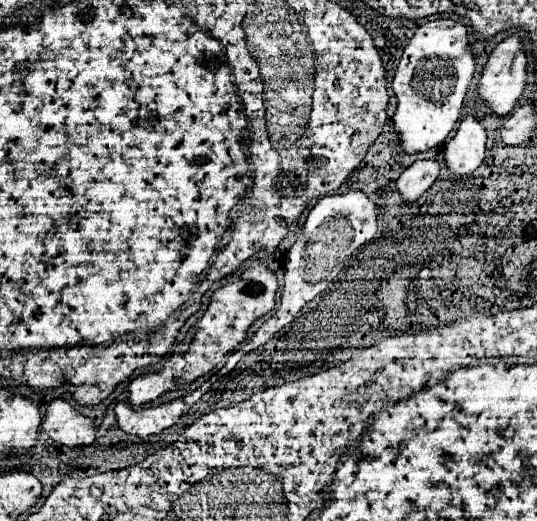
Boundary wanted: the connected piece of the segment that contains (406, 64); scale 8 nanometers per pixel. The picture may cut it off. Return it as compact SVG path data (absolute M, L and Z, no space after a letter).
M438 17L414 33L404 49L394 75L394 93L398 99L392 117L400 135L400 149L408 155L434 149L444 143L446 135L460 119L462 103L476 69L476 57L470 53L468 31L454 19Z

